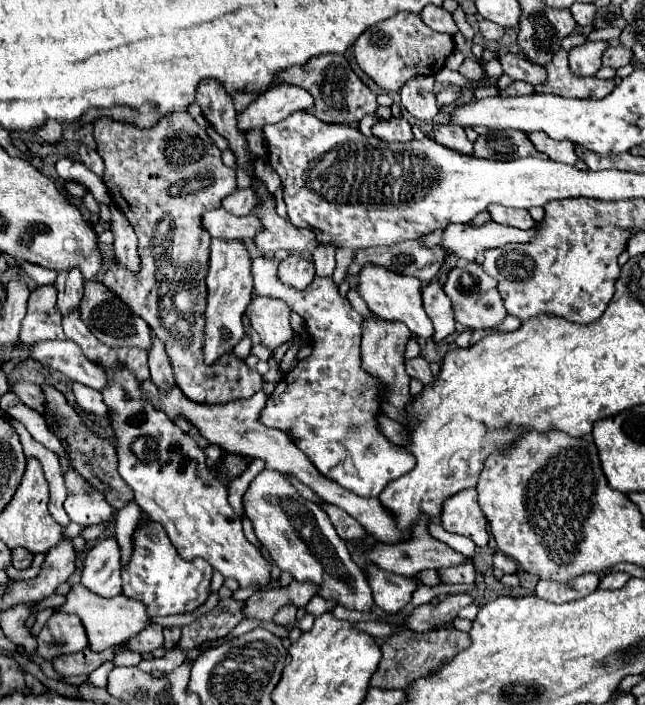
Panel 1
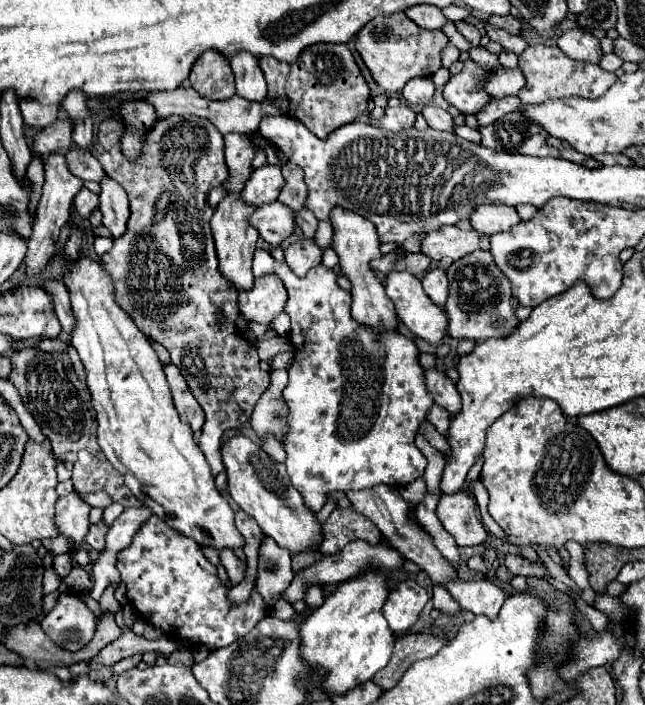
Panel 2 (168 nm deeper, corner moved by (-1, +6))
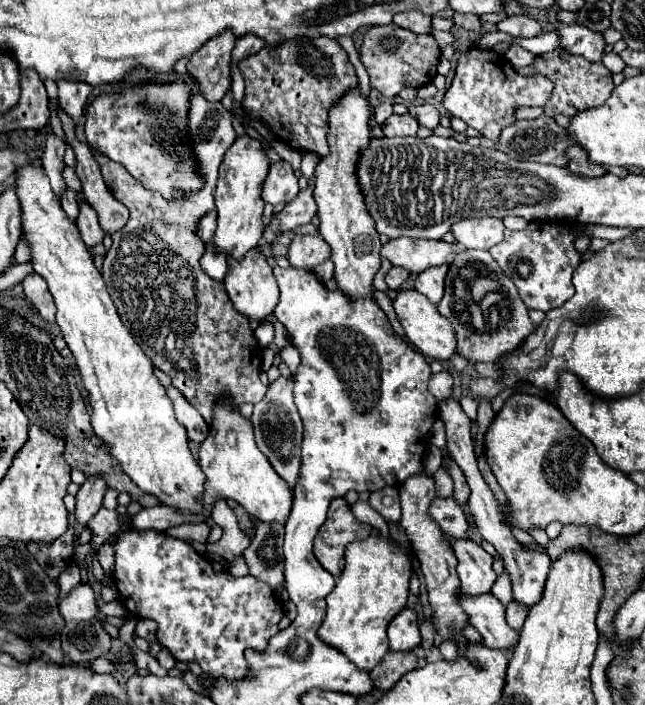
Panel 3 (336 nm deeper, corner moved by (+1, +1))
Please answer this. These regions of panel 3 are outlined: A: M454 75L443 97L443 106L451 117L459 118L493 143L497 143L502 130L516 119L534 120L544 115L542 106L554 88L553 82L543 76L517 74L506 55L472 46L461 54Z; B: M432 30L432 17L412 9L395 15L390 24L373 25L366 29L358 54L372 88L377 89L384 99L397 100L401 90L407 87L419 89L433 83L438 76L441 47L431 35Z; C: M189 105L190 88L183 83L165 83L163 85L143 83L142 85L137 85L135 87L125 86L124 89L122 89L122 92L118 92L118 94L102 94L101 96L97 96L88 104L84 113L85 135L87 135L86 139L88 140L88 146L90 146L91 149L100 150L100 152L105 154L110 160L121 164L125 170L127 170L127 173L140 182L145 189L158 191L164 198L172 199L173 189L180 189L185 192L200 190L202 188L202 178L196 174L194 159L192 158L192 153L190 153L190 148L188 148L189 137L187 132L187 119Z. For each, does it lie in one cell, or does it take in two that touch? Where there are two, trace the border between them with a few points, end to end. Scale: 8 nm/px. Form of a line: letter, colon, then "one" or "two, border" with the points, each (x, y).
A: two, border (541, 107), (520, 105), (514, 113), (516, 118)
B: two, border (392, 23), (396, 23), (418, 34), (430, 34)
C: one

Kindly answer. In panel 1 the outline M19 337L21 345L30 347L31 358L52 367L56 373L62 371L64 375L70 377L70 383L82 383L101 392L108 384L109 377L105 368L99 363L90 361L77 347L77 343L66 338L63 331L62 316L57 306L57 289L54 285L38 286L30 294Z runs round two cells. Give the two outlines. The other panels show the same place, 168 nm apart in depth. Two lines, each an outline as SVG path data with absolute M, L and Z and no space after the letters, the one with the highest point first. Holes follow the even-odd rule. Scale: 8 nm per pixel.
M54 285L38 286L30 294L19 337L21 345L27 347L66 338L62 316L57 306L57 289Z
M68 338L36 343L30 346L30 352L34 360L52 367L56 373L62 371L68 375L70 383L82 383L101 392L108 384L109 377L105 368L90 361L77 347L77 343Z

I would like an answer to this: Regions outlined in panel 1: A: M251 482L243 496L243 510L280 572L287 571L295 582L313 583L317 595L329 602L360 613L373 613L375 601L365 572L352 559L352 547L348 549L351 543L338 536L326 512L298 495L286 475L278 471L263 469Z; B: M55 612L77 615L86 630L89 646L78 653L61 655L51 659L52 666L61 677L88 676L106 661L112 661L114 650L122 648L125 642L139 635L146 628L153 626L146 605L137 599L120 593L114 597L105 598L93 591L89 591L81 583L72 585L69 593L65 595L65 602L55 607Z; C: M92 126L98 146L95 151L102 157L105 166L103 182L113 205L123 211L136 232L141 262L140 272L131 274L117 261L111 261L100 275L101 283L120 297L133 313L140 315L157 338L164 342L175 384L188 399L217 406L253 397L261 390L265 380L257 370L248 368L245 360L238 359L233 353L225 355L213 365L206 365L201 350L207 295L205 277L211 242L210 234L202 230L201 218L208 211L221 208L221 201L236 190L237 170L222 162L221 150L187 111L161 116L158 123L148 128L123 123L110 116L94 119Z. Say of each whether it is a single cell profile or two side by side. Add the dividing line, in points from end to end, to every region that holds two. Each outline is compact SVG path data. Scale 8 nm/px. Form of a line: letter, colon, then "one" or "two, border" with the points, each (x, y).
A: one
B: two, border (89, 646), (91, 650), (96, 652), (108, 647), (115, 649)
C: one

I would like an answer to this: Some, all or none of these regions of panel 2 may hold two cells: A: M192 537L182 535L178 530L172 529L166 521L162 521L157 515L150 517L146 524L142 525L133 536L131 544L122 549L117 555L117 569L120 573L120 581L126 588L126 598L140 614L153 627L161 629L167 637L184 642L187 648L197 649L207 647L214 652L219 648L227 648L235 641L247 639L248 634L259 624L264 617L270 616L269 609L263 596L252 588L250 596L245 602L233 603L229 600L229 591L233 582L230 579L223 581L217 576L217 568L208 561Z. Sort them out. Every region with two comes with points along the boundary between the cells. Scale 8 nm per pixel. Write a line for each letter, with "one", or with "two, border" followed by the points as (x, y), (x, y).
A: one

